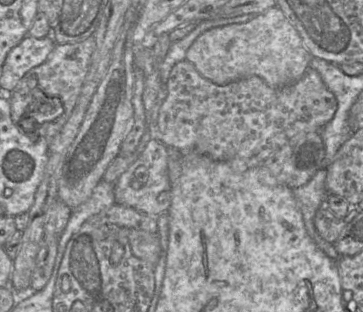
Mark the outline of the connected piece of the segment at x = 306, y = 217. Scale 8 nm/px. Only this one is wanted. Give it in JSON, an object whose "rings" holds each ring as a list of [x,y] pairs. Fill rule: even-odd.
{"rings":[[[321,168],[302,187],[294,189],[293,193],[302,213],[305,227],[317,244],[317,246],[331,259],[337,261],[340,258],[332,243],[324,240],[317,232],[314,225],[314,218],[319,207],[329,196],[326,189],[327,168]]]}

